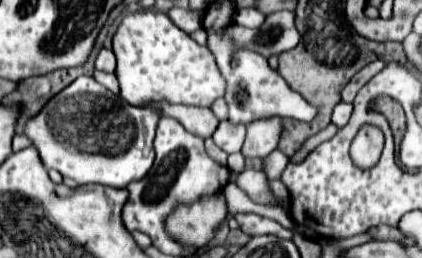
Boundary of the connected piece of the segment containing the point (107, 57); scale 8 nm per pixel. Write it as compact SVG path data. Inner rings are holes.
M103 48L97 58L95 58L95 68L103 70L103 72L113 72L115 70L115 54L107 48Z

